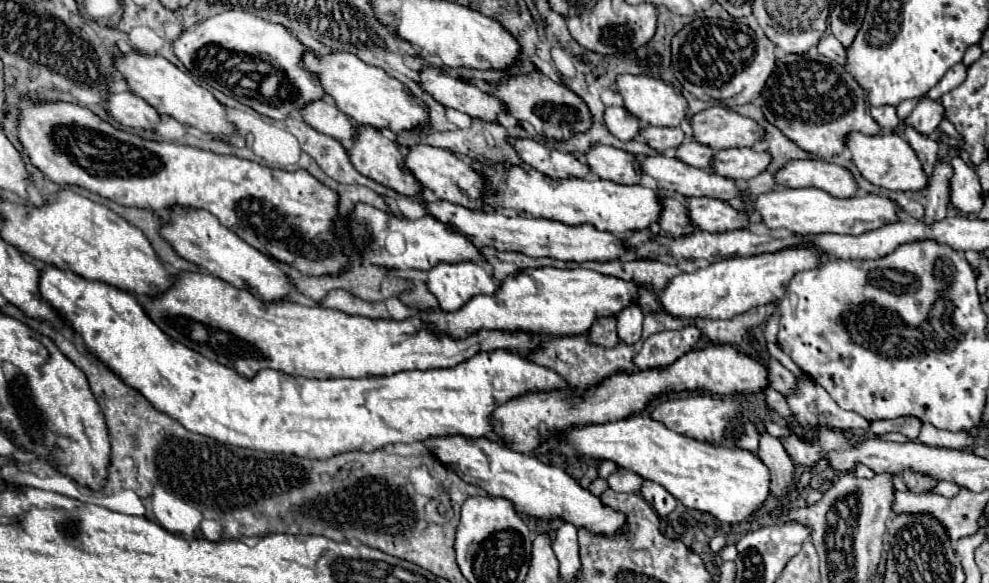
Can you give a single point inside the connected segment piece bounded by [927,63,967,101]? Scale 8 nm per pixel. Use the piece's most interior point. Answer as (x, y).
(954, 77)

